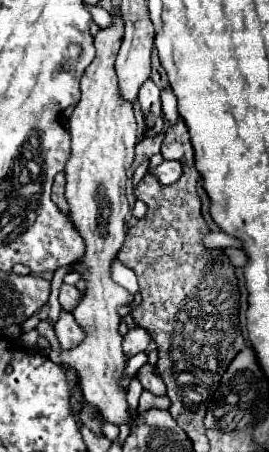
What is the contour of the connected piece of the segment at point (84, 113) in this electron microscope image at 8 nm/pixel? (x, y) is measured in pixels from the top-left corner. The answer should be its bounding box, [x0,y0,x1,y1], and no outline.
[50,16,136,426]

